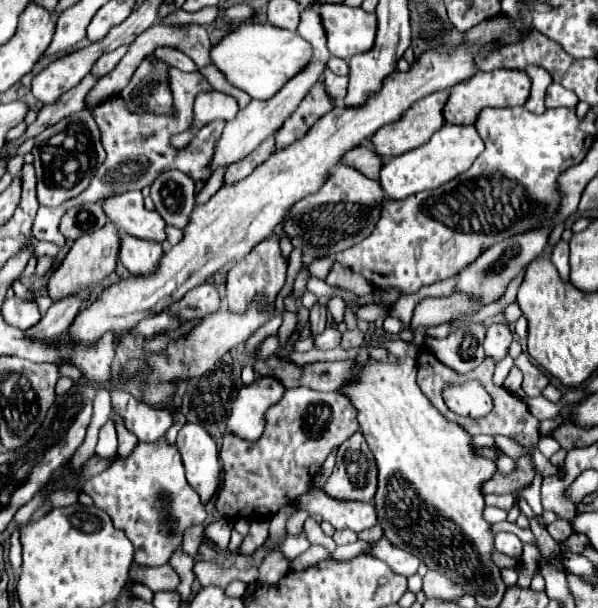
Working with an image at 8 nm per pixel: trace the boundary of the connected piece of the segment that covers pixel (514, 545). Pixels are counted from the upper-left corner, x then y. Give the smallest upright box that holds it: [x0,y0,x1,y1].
[495,533,523,557]

